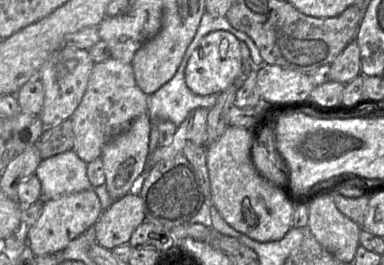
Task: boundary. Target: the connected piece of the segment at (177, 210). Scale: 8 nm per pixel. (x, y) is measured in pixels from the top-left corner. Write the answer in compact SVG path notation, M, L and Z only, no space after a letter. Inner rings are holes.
M180 153L173 158L162 160L148 169L149 173L140 192L145 221L169 231L176 226L188 223L204 203L204 193L194 167Z

